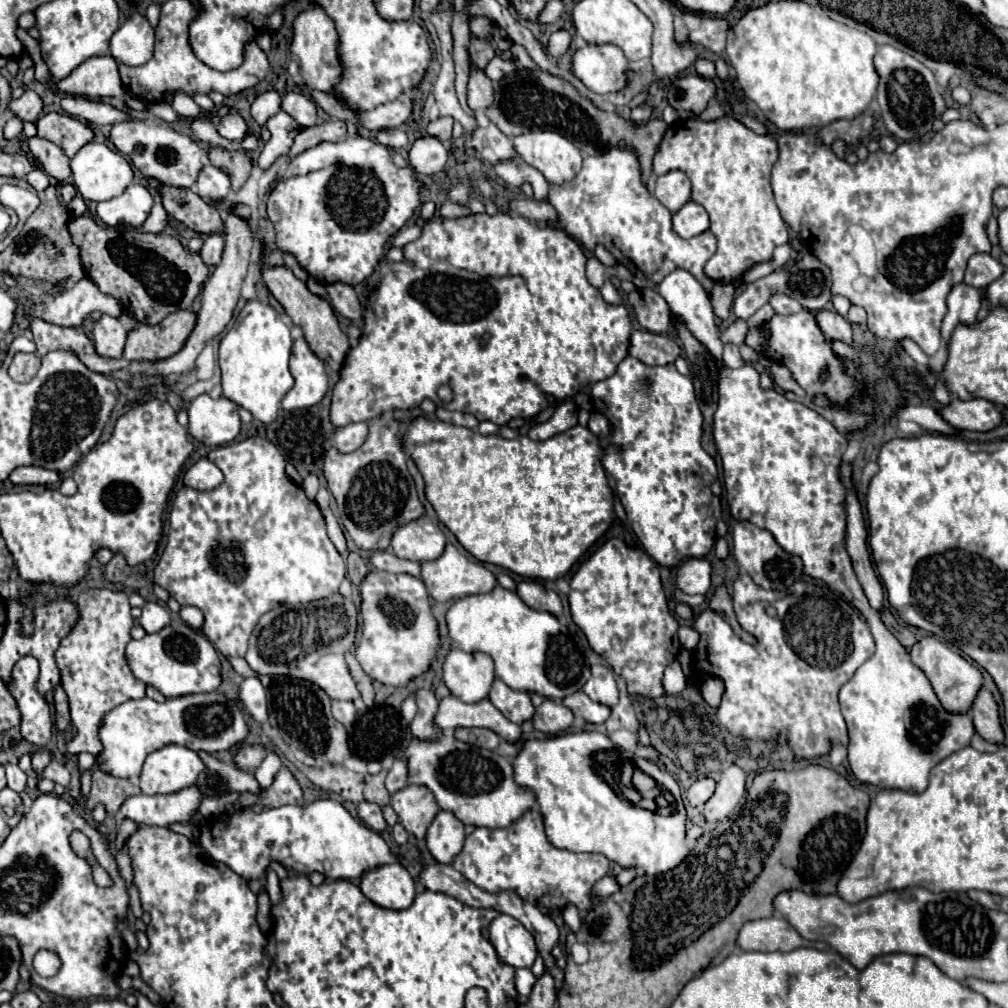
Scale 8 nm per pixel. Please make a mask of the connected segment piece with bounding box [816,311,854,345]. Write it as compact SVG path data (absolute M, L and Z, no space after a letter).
M820 311L816 313L816 317L820 319L820 325L822 325L822 331L826 335L830 335L832 339L838 339L838 341L844 341L848 345L852 345L852 327L850 323L838 315L838 313L832 313L832 311Z

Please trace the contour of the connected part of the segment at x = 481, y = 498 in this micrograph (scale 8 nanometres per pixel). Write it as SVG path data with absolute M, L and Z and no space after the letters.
M418 417L416 421L410 423L410 427L404 435L404 449L416 461L420 473L424 473L426 497L432 503L432 507L436 509L438 519L458 537L458 541L464 545L464 549L470 551L478 561L500 565L500 567L504 567L512 573L518 573L522 577L546 579L546 581L556 581L556 579L564 577L572 569L572 565L610 529L610 525L614 521L614 491L612 491L608 477L604 473L604 467L602 467L604 443L588 427L576 425L576 427L568 429L564 433L558 433L546 441L532 441L530 437L502 439L500 435L480 435L478 431L472 431L466 427L456 427L452 423L430 421L430 419Z

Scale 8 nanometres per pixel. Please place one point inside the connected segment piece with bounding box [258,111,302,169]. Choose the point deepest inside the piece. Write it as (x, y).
(283, 129)

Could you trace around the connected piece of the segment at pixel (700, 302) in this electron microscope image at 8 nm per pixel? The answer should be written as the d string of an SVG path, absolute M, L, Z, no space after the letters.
M676 269L676 271L670 273L662 283L658 283L658 285L652 283L652 285L648 285L648 287L656 289L656 293L660 293L660 295L666 299L670 311L672 311L674 315L682 317L682 319L686 321L688 329L692 331L692 335L720 361L720 359L722 359L722 343L720 343L720 339L718 339L718 327L716 327L716 323L714 323L714 313L712 313L712 305L710 305L708 293L706 293L706 289L700 285L700 281L696 281L696 277L692 277L688 271Z

